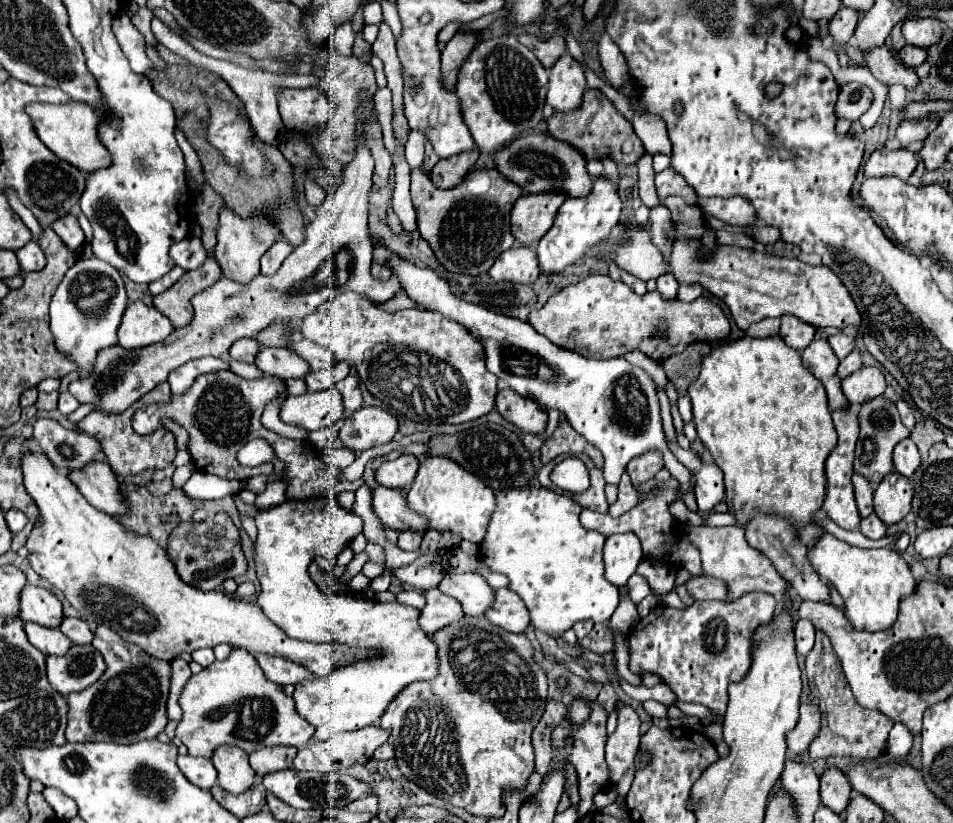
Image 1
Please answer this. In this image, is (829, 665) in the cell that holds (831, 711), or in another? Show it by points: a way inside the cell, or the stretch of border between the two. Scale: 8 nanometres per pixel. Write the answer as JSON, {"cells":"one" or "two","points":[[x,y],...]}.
{"cells":"one","points":[[828,689]]}

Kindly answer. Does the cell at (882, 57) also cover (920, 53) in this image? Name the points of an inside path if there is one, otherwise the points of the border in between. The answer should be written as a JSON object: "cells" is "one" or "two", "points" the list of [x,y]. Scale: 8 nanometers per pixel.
{"cells":"two","points":[[897,53],[897,57],[904,63],[904,66],[906,66],[906,68],[914,69]]}

